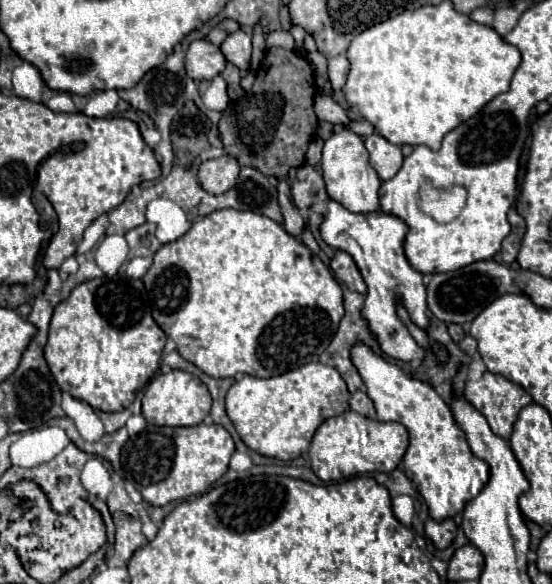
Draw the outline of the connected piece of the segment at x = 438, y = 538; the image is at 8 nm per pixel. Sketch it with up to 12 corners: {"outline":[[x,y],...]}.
{"outline":[[453,519],[425,521],[425,535],[445,549],[457,533]]}

